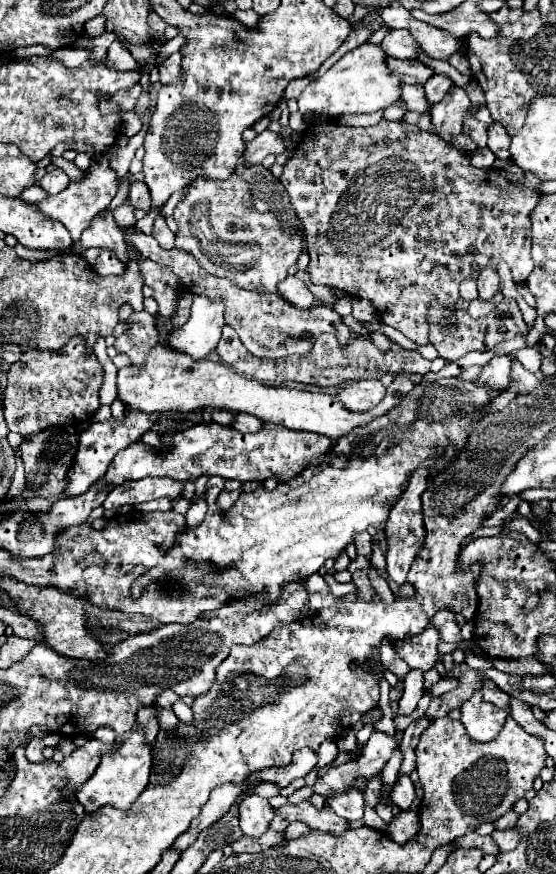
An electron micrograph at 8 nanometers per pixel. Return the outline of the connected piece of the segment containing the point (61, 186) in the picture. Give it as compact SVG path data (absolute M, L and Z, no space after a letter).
M54 167L54 169L50 169L50 171L48 171L48 173L42 177L40 187L42 187L42 189L48 193L48 195L56 195L56 193L64 191L64 189L68 187L68 183L70 183L68 175L66 175L62 169Z

